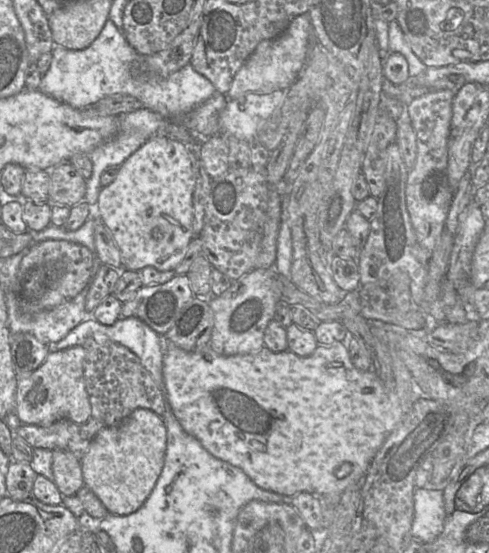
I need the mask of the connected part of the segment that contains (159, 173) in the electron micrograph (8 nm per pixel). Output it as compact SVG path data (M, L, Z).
M153 136L131 154L118 167L112 183L102 187L97 204L96 216L111 232L120 250L122 270L140 272L146 266L153 266L160 272L170 272L184 258L193 236L193 192L195 176L186 145L164 136Z

